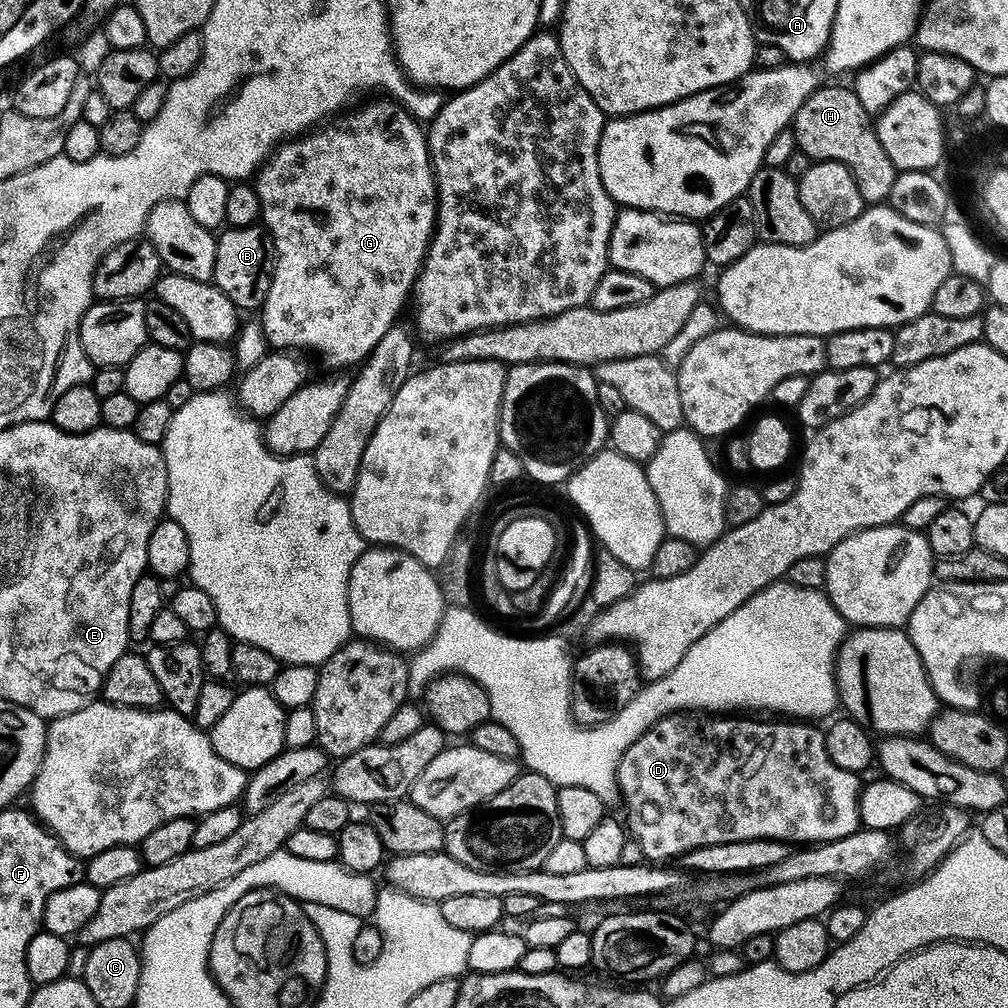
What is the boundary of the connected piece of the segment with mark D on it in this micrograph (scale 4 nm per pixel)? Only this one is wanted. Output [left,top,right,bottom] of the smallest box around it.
[616,710,862,862]

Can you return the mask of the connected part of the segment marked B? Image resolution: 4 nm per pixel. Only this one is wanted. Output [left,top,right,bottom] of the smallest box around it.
[211,223,276,310]

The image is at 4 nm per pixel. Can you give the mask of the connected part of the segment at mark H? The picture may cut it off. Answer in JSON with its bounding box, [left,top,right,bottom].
[790,84,898,206]

